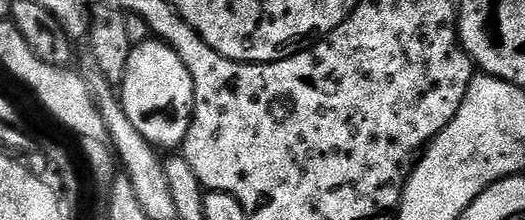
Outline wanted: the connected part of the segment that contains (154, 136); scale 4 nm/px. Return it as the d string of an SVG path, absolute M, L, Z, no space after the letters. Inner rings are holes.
M150 39L136 42L130 48L125 78L119 86L119 100L139 135L158 150L173 151L176 145L184 146L193 118L193 80L191 71L187 71L183 59L179 59L170 45Z

